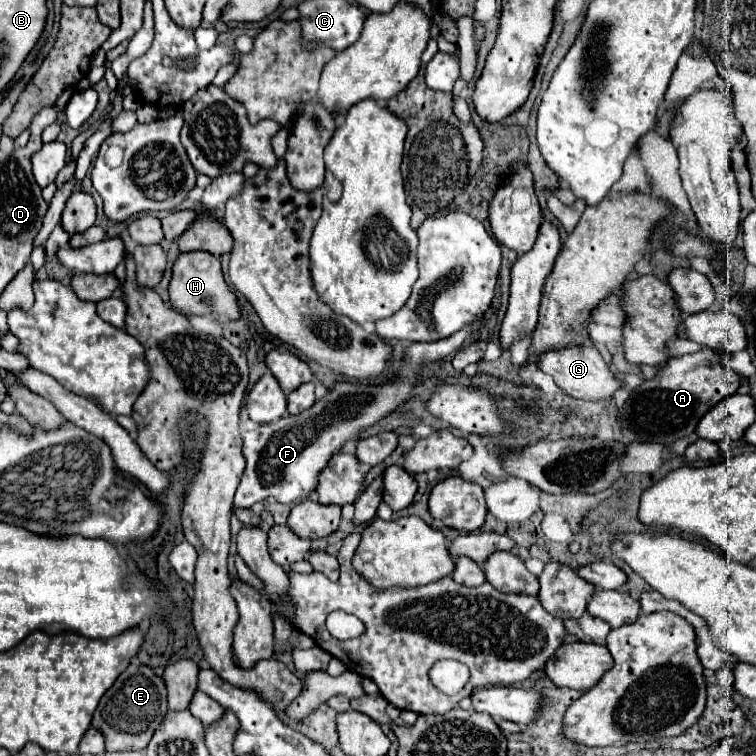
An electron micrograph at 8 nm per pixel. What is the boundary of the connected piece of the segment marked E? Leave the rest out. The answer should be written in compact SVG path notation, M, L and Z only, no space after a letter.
M133 660L127 670L115 680L115 684L101 698L95 714L93 728L101 730L105 736L107 752L143 750L147 748L155 728L167 714L167 692L165 682L149 666Z

